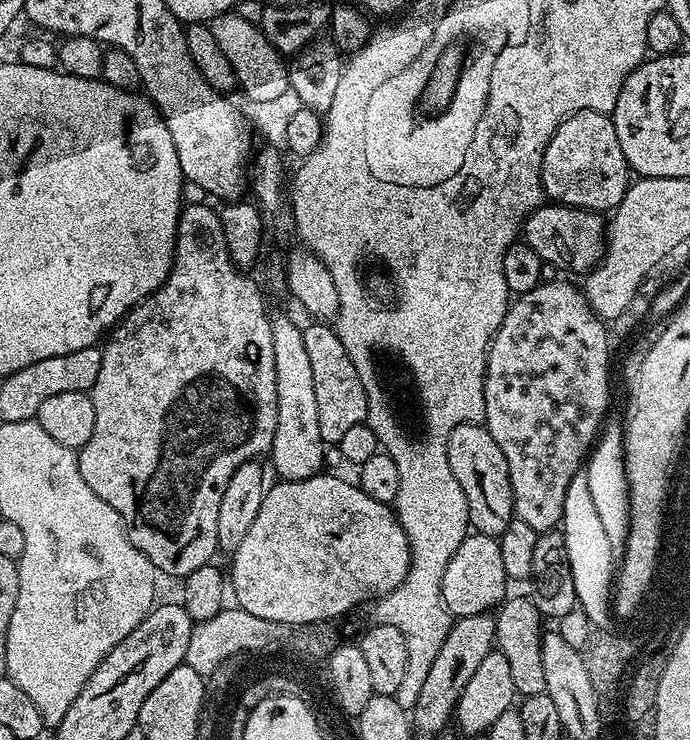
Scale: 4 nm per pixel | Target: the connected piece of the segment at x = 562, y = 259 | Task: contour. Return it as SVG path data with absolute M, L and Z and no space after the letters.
M544 202L531 209L522 220L523 243L538 254L545 265L587 274L600 263L606 247L606 220L599 212L571 208L569 204Z

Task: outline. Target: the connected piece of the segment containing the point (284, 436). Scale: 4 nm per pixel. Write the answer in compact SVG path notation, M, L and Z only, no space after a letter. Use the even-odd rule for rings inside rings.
M288 316L271 317L272 341L274 342L274 386L278 394L278 418L274 430L274 442L270 459L272 468L281 481L305 480L311 476L321 475L324 464L326 445L322 430L318 430L318 398L314 394L314 369L310 367L310 354L306 354L306 342L301 325L296 325Z

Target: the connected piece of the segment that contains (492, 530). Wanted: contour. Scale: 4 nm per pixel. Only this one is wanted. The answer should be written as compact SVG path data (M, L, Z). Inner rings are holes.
M483 423L456 424L448 431L446 454L448 470L454 474L458 486L462 486L467 523L477 532L498 538L514 518L510 470L498 442L490 438Z

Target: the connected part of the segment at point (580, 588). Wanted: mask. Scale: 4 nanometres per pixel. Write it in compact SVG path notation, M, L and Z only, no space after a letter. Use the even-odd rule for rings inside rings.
M587 475L575 476L570 482L570 490L566 490L562 531L566 538L566 550L570 554L570 570L574 570L577 605L588 615L588 620L593 626L608 628L610 601L614 596L614 561L610 554L610 541L606 539L604 527L598 519L594 498L590 498L590 482Z

